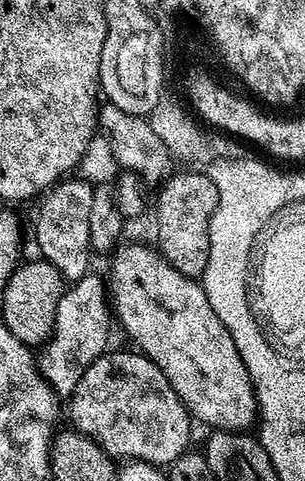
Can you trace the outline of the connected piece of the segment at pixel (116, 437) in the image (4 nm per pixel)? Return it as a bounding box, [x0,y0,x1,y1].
[70,349,194,465]

